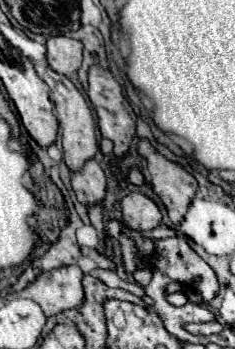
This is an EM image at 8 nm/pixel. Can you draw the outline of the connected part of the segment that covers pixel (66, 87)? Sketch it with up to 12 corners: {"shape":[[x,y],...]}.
{"shape":[[45,69],[61,127],[65,163],[83,167],[99,151],[85,97]]}

